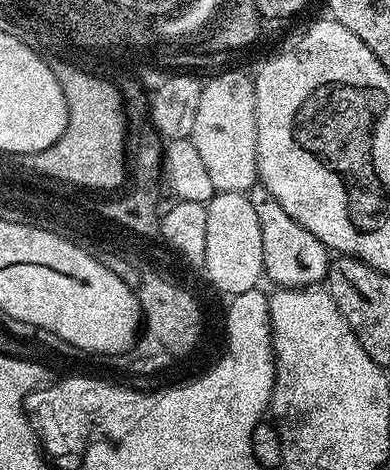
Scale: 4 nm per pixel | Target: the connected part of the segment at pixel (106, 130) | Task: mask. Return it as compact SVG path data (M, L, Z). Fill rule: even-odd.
M53 61L51 71L59 79L65 101L71 101L71 111L67 111L67 127L61 138L51 147L33 154L29 166L35 166L45 173L64 177L68 182L81 181L90 185L111 185L115 191L127 181L125 164L125 104L121 101L121 90L116 84L105 95L105 83L85 77L85 73L73 73L65 65Z

